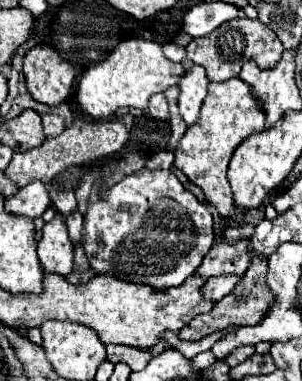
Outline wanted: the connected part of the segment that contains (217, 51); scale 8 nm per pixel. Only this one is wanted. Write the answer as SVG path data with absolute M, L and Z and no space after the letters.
M237 17L237 19L231 19L225 25L217 27L213 33L209 33L205 37L191 39L191 43L185 47L185 51L187 51L189 61L205 67L209 81L221 83L221 81L227 81L229 77L237 77L243 63L251 61L251 59L257 63L259 69L273 69L277 65L277 61L281 59L285 47L281 45L281 41L277 41L277 35L267 25L261 25L259 19Z

